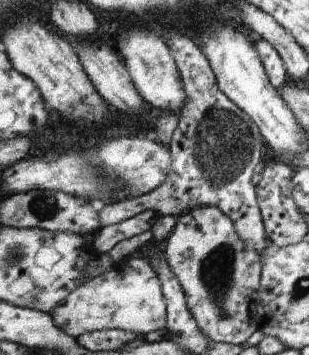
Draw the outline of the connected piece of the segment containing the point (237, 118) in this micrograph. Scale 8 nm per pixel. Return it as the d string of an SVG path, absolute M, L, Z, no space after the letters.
M165 30L162 38L165 38L165 44L175 59L186 94L186 101L179 112L178 125L172 134L172 141L168 148L171 153L171 164L165 180L150 193L99 206L100 224L103 226L114 225L131 219L147 209L156 211L160 216L173 215L178 217L181 212L187 212L193 206L216 206L231 219L239 238L247 246L253 247L261 258L264 250L268 248L271 242L268 239L258 207L252 178L255 167L262 162L261 156L263 156L263 148L266 145L265 139L251 117L232 100L229 100L219 88L213 69L194 38L185 36L185 34L181 36L177 30Z

